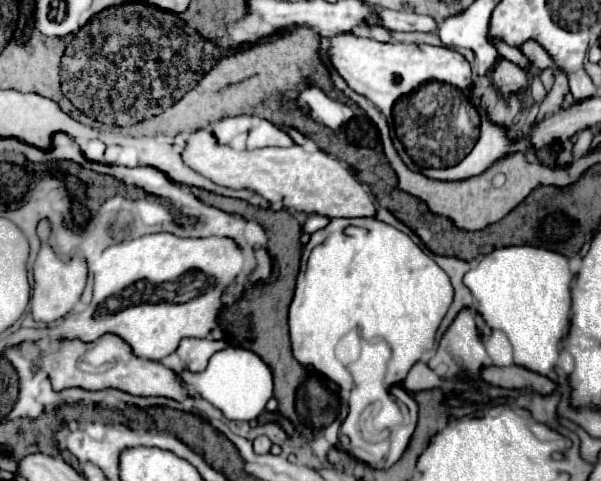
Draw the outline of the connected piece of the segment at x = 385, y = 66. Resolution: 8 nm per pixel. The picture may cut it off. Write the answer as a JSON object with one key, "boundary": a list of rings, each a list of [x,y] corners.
{"boundary":[[[353,33],[337,35],[331,39],[329,49],[333,67],[347,81],[347,85],[359,95],[367,97],[379,107],[383,115],[391,113],[393,103],[417,89],[427,81],[441,81],[459,87],[461,91],[473,89],[473,75],[469,61],[455,49],[433,47],[433,45],[405,45],[405,43],[379,43],[373,39],[357,37]]]}

